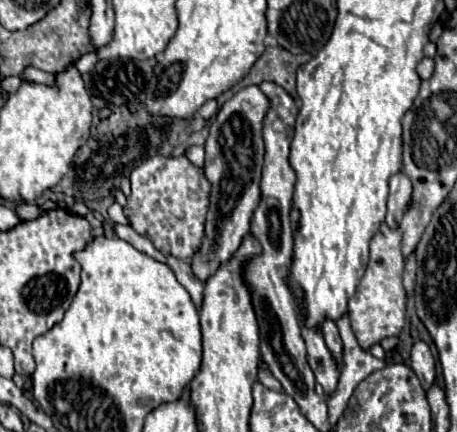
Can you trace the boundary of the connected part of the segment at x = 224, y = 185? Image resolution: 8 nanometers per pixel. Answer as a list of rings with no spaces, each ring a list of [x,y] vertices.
[[[248,85],[240,89],[232,99],[228,99],[214,123],[210,125],[210,137],[206,139],[206,165],[204,171],[212,183],[210,209],[206,217],[206,233],[202,247],[196,253],[192,271],[200,281],[206,281],[216,267],[226,263],[240,239],[250,231],[250,221],[260,205],[260,175],[264,163],[264,141],[262,141],[262,119],[268,111],[268,99],[258,85]]]

